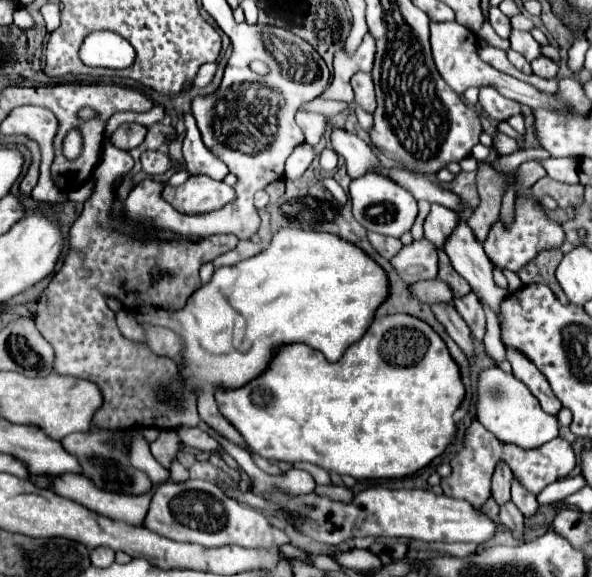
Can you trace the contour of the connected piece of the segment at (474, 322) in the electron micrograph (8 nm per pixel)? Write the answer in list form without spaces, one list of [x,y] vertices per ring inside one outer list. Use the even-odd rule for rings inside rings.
[[[468,293],[466,297],[454,299],[454,307],[462,315],[462,319],[466,321],[466,325],[470,327],[472,337],[476,341],[482,341],[482,337],[486,333],[486,319],[484,319],[484,309],[482,309],[478,297],[472,295],[472,293]]]

